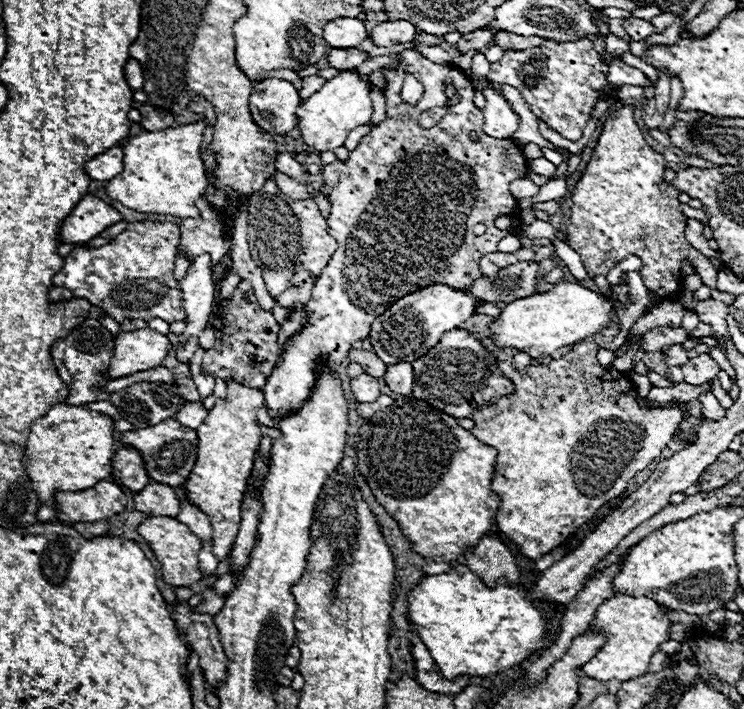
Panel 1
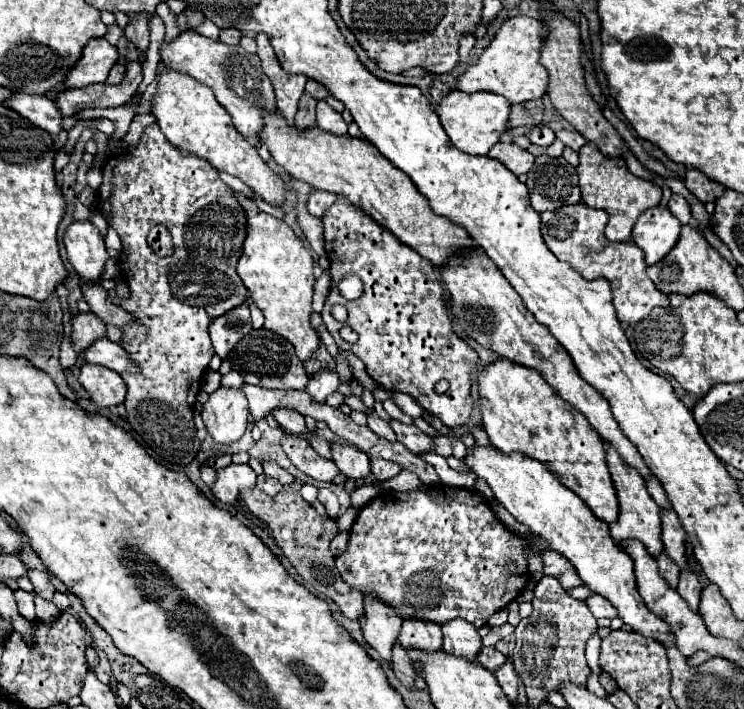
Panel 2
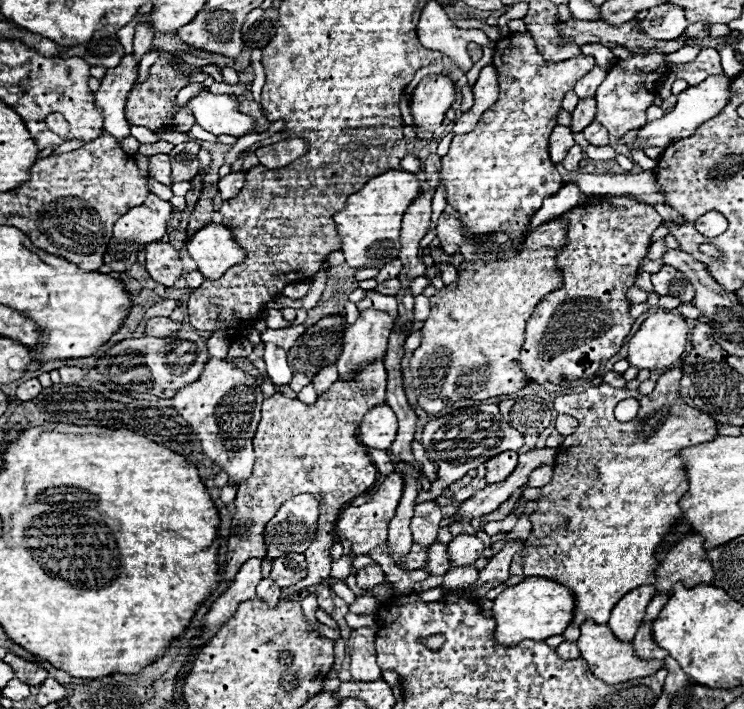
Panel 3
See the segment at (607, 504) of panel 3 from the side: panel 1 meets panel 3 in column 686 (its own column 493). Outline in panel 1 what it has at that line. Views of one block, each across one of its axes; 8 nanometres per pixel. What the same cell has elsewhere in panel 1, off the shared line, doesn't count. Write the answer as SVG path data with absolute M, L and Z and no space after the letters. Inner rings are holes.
M582 342L574 352L552 360L548 366L528 366L522 372L514 368L512 356L506 358L498 368L516 384L516 394L504 396L496 404L476 410L472 416L476 428L470 432L480 442L498 450L494 492L502 496L502 504L496 524L532 560L556 548L578 526L586 524L602 504L620 496L628 482L662 454L684 420L684 404L662 408L640 406L630 374L618 372L612 366L602 368L596 358L598 350L600 346L596 342Z

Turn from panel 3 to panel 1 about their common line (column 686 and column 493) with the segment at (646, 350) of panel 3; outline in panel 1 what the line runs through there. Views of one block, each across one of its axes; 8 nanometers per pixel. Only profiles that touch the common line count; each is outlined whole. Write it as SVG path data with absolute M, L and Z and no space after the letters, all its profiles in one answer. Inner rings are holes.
M626 272L622 274L620 284L610 286L612 296L606 298L600 292L594 292L578 282L558 282L552 290L532 294L528 298L520 298L510 302L500 318L488 326L492 340L500 348L518 348L526 350L532 358L542 358L546 354L552 354L560 346L576 344L578 340L584 340L588 336L594 336L600 330L606 330L612 326L614 318L614 300L616 302L630 302L630 290L626 282Z

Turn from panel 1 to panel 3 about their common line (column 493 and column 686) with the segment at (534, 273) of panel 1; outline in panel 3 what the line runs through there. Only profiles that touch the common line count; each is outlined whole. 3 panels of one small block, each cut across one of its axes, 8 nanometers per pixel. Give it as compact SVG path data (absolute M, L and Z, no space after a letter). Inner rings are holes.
M662 266L658 272L652 274L654 292L660 296L674 296L680 302L690 302L694 296L694 288L690 280L672 266Z

